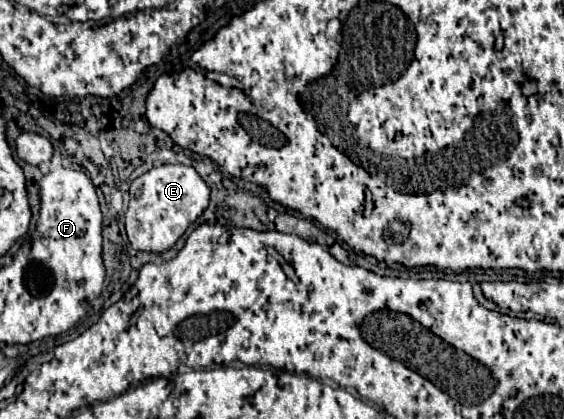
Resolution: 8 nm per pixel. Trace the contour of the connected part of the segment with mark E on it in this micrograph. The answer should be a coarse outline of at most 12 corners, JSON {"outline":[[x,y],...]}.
{"outline":[[186,165],[130,183],[125,229],[166,251],[202,215],[208,185]]}

